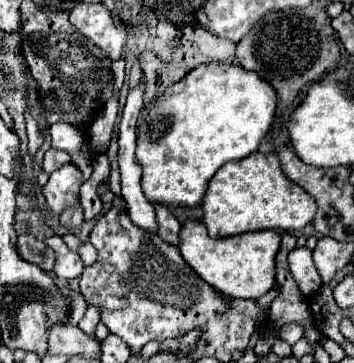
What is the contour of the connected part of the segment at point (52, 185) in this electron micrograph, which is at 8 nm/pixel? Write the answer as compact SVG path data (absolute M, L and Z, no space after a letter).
M64 165L54 171L44 187L44 197L50 207L50 215L58 217L66 205L74 205L78 199L78 189L82 185L82 171L76 165Z

